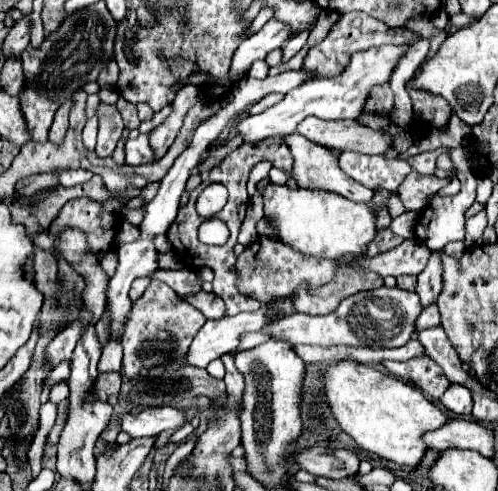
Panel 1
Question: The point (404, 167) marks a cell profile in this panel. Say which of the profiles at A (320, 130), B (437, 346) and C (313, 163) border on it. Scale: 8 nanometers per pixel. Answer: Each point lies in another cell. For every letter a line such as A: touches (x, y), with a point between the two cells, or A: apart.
A: touches (361, 153)
B: apart
C: touches (351, 177)

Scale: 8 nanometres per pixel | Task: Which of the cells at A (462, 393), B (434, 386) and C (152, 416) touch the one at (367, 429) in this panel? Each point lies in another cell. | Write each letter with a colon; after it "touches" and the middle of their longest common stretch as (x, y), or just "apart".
A: touches (445, 410)
B: touches (414, 385)
C: apart

